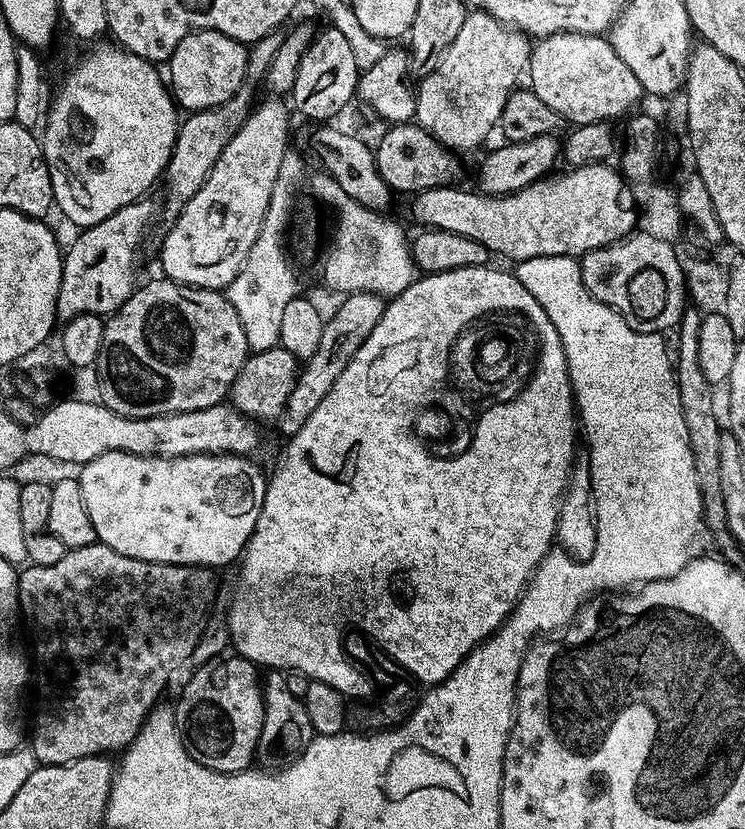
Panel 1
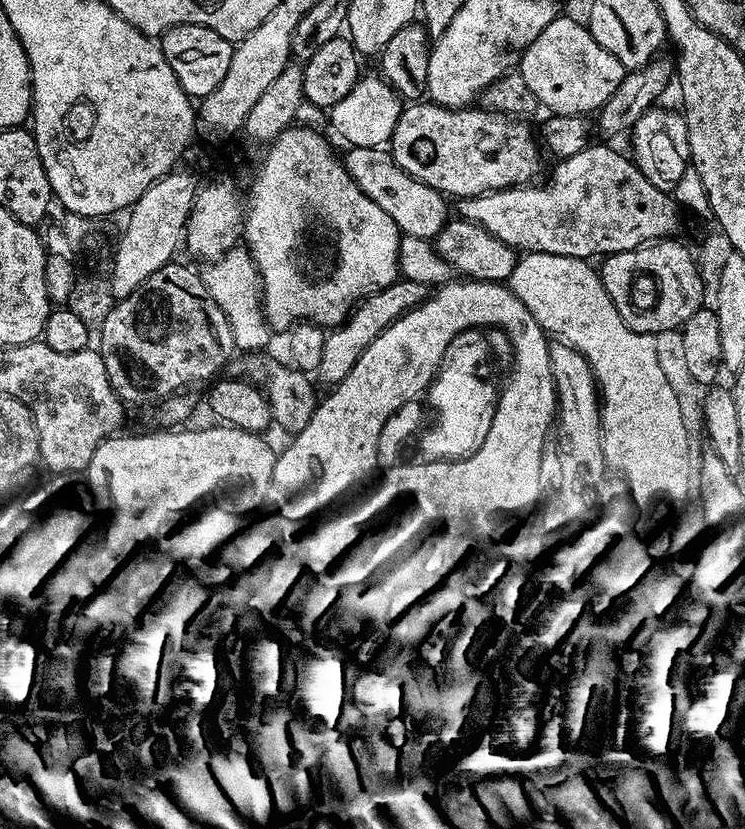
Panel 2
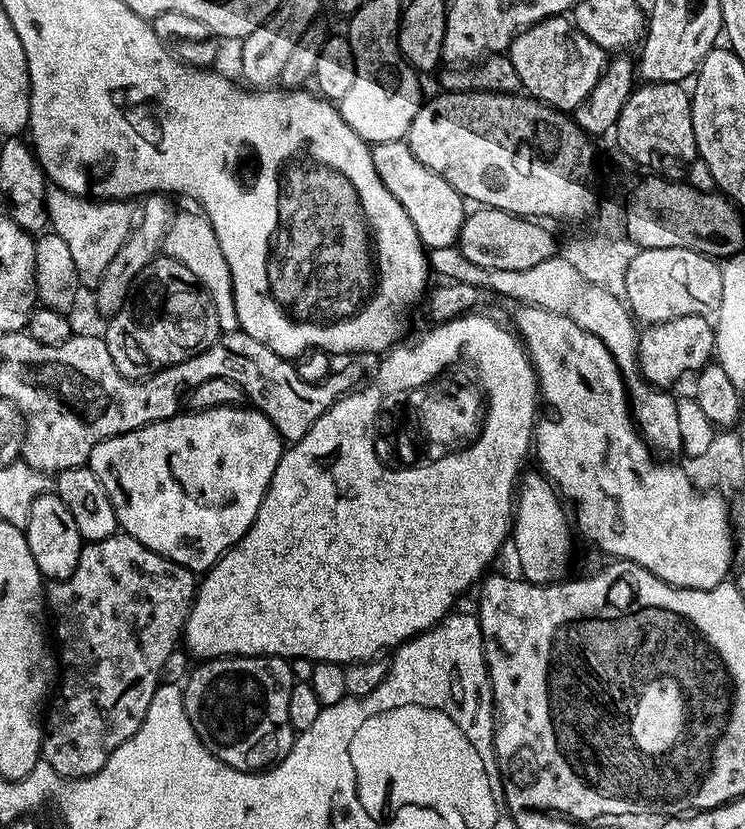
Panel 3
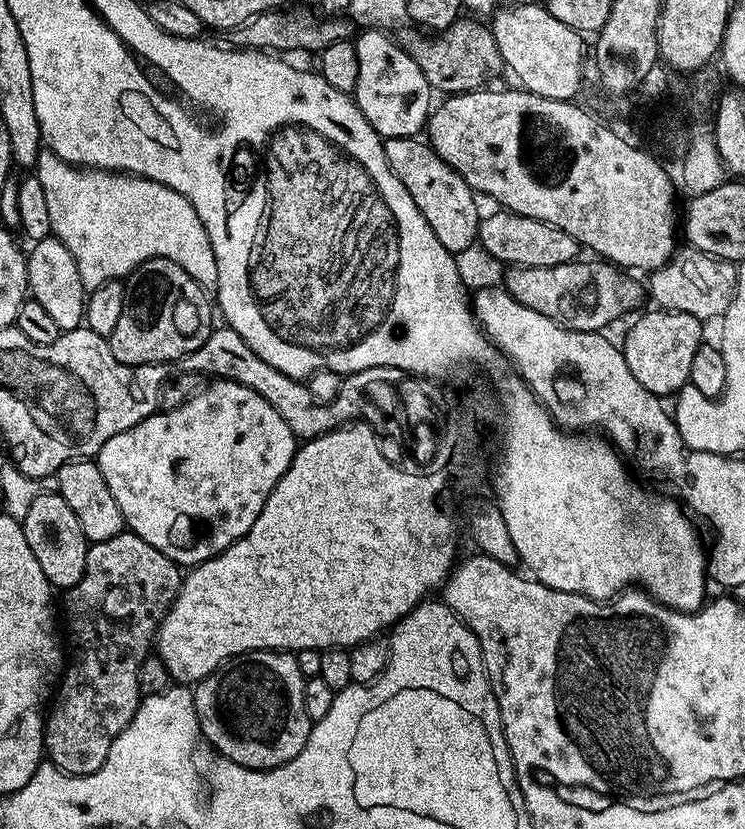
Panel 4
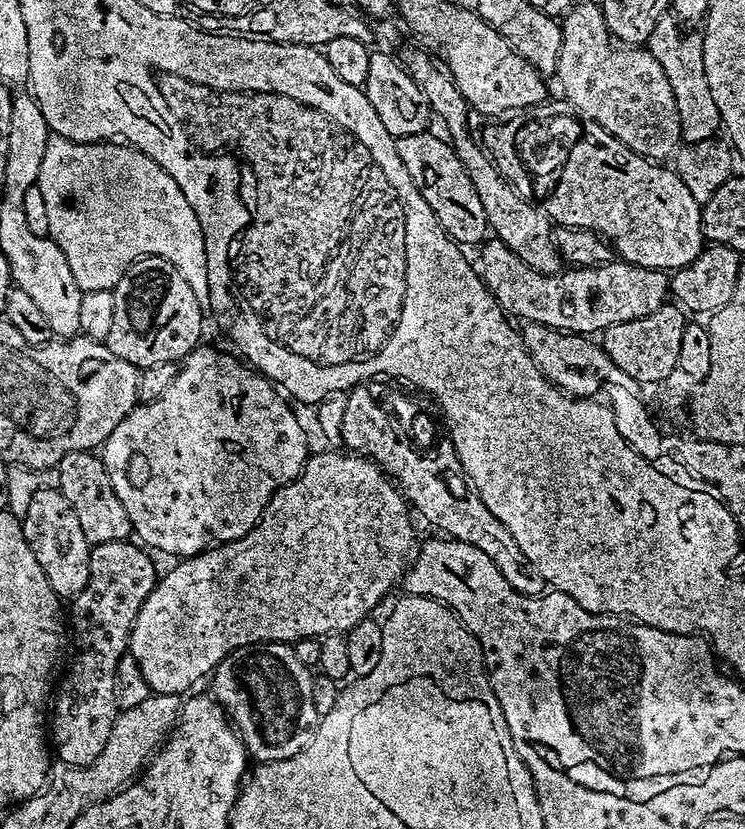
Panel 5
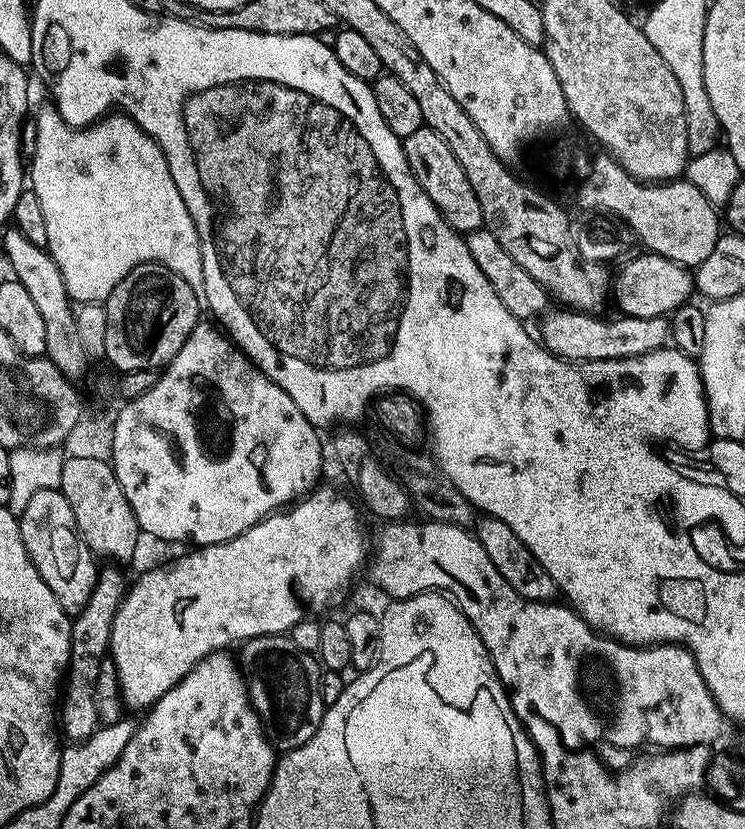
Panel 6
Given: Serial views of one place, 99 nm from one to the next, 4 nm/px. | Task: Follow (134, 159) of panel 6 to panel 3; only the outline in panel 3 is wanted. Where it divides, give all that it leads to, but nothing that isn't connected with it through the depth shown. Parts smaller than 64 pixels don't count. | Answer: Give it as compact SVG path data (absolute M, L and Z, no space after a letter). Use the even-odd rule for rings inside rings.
M55 186L49 187L46 206L51 231L60 236L70 249L70 258L74 258L74 270L78 270L81 285L88 290L95 289L106 266L110 266L110 258L118 254L118 250L132 232L134 212L131 212L129 205L122 200L97 200L75 196ZM177 211L172 217L172 225L164 236L163 255L173 256L200 283L205 294L212 299L214 314L218 318L221 333L235 332L240 327L238 310L234 310L234 290L230 278L230 266L226 266L226 258L222 258L222 246L218 246L218 238L214 230L208 225L207 216L199 211Z

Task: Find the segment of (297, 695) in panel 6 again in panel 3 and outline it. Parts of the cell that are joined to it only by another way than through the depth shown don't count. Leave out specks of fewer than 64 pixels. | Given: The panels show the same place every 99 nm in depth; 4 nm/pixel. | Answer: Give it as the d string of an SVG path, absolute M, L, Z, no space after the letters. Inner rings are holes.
M226 656L199 665L188 685L183 685L184 709L198 738L226 766L243 772L263 772L286 758L292 749L294 729L290 722L292 665L282 656Z

